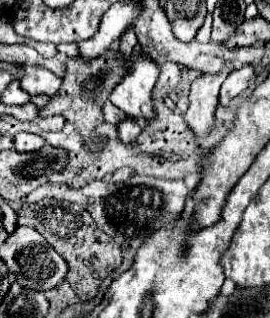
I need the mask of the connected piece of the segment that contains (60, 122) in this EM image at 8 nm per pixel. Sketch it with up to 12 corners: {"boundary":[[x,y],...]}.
{"boundary":[[60,115],[38,119],[44,131],[60,131],[66,119]]}

